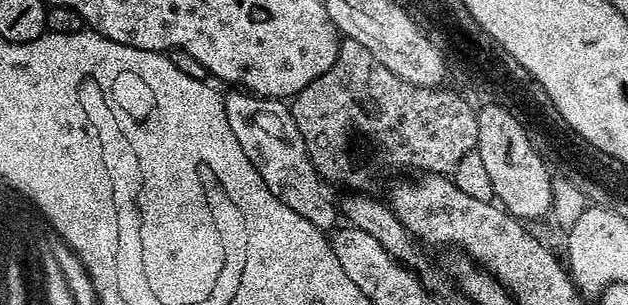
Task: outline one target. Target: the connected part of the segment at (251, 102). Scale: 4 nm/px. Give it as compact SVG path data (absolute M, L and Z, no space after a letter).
M239 88L229 91L224 94L224 107L226 120L230 120L230 132L234 132L238 144L242 144L242 152L246 152L250 164L258 168L258 176L262 176L266 188L270 188L270 192L274 192L274 196L278 196L278 200L282 200L286 208L294 208L294 212L298 212L302 220L310 220L310 224L325 232L331 231L338 222L338 204L328 195L329 187L316 171L316 165L306 152L306 140L302 140L302 132L298 132L298 124L294 124L289 103L279 98L264 98L260 94L250 94L247 90Z

